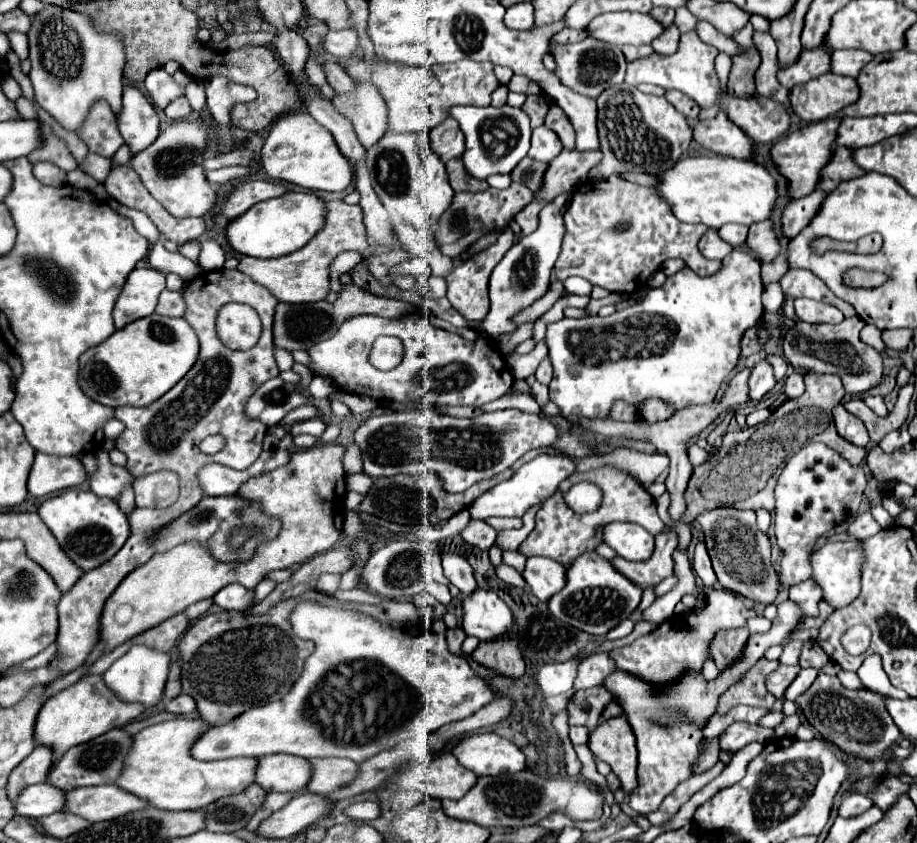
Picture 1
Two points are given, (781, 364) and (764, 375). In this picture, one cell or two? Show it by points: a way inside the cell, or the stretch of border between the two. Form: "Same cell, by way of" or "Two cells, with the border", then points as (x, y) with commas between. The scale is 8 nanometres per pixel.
Two cells, with the border (767, 358), (767, 360), (772, 364), (777, 382)

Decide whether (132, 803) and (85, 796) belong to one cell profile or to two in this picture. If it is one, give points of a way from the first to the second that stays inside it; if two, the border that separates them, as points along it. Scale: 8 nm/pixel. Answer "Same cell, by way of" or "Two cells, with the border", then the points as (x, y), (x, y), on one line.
Same cell, by way of (108, 792)

